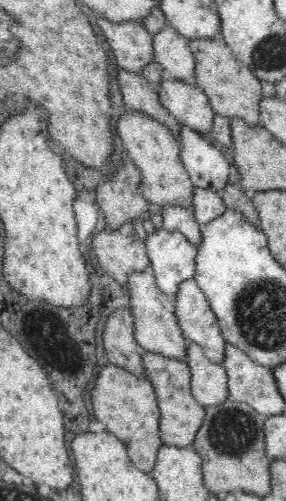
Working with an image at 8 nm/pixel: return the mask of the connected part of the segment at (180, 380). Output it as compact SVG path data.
M144 351L141 353L146 376L154 388L159 410L158 430L162 444L181 448L191 447L194 437L205 418L205 407L194 400L190 391L190 370L185 361L160 353Z

